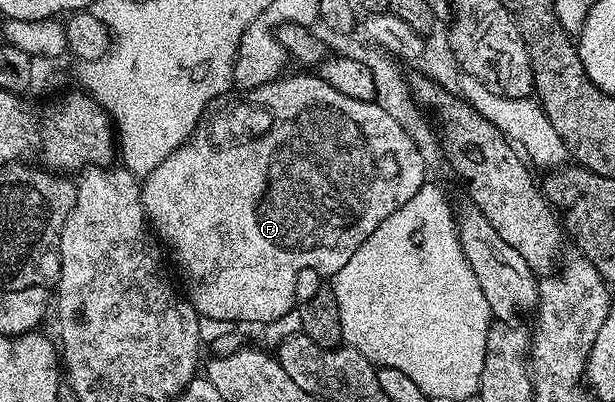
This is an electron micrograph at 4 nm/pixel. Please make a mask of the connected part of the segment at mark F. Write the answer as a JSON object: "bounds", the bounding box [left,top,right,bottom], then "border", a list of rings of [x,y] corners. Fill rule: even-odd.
{"bounds":[141,73,428,324],"border":[[[298,73],[302,74],[294,74],[291,78],[279,76],[260,88],[227,92],[215,98],[202,113],[197,128],[190,133],[190,139],[172,151],[152,173],[145,175],[141,183],[142,206],[146,210],[149,225],[168,250],[170,245],[170,250],[186,277],[185,293],[188,301],[203,319],[265,324],[295,309],[294,293],[298,290],[298,273],[301,270],[315,270],[326,276],[340,272],[340,268],[352,260],[352,252],[356,252],[356,248],[368,240],[370,231],[380,228],[381,222],[388,220],[388,216],[400,208],[400,204],[408,204],[408,200],[412,200],[412,196],[416,196],[416,192],[427,181],[428,169],[409,133],[400,124],[396,124],[376,101],[352,99],[332,88],[317,73]]]}

